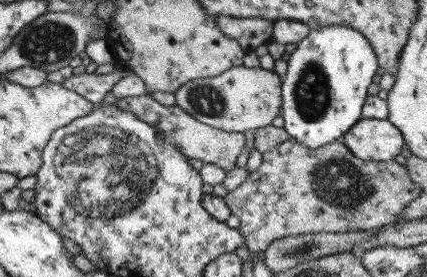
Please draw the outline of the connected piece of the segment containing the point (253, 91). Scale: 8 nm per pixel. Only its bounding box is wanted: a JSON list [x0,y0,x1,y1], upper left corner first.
[174,67,282,133]

